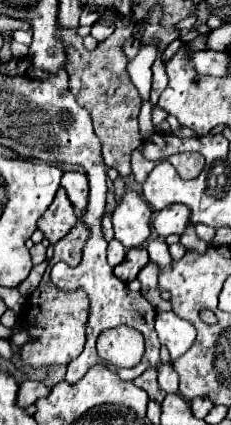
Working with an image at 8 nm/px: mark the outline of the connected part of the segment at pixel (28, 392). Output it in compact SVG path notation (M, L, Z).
M25 380L19 384L19 392L17 392L17 406L19 408L27 408L31 404L35 404L39 398L45 398L49 394L49 388L43 382L33 382L33 380Z

